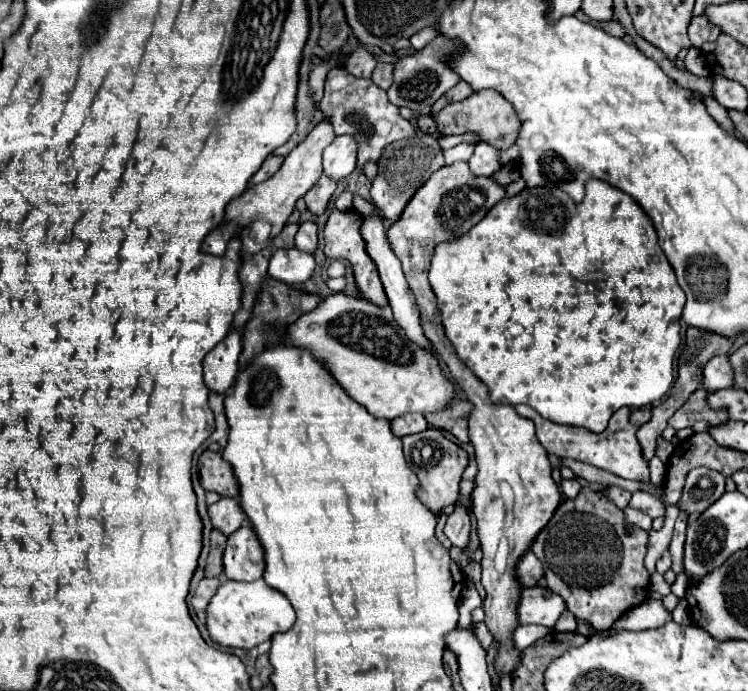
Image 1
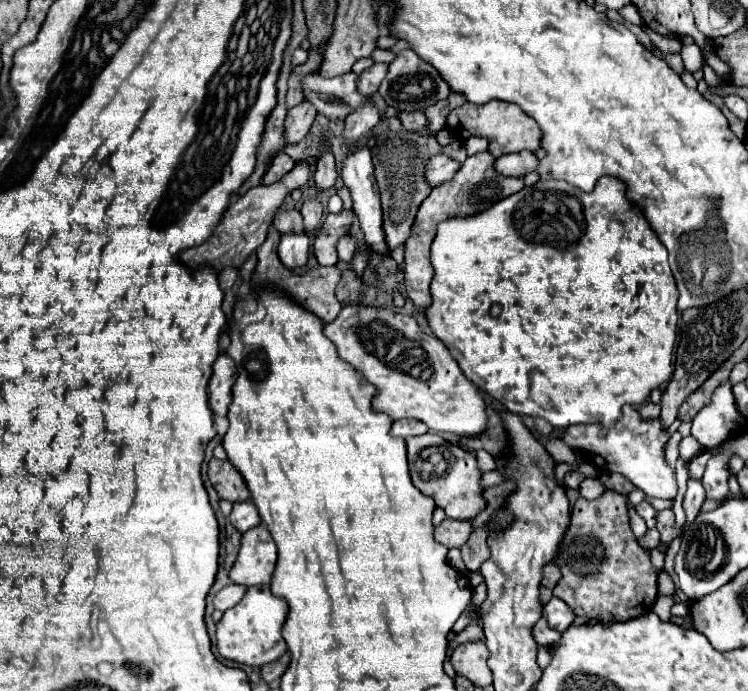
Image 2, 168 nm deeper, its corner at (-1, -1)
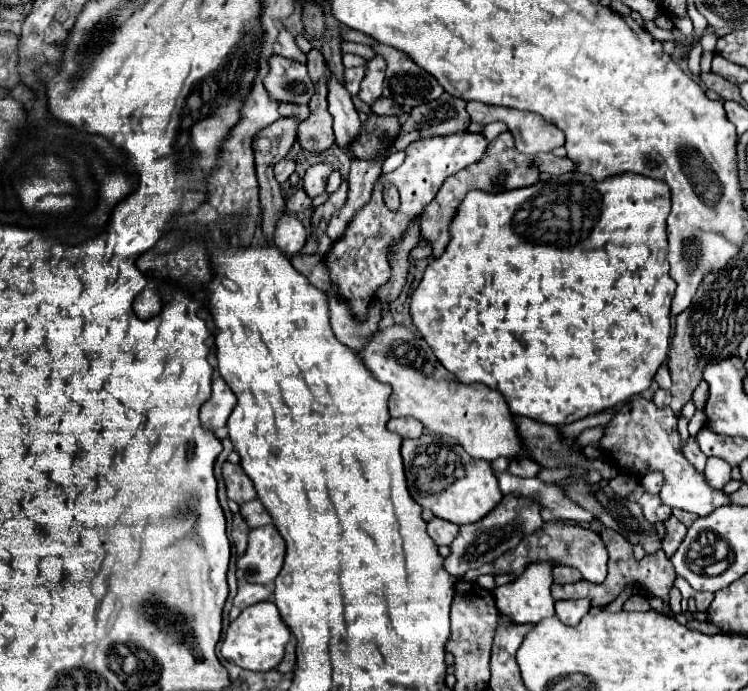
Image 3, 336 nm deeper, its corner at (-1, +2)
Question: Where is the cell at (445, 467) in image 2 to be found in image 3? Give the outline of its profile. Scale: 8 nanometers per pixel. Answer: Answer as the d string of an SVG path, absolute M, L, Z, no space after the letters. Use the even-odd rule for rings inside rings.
M421 435L419 439L405 439L401 455L411 497L421 507L431 509L435 517L455 525L475 523L485 517L503 497L491 465L487 461L469 457L459 443L445 443L433 435Z

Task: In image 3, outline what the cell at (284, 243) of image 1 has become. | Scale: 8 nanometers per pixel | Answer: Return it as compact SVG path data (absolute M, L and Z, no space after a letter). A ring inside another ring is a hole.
M303 189L295 191L289 199L287 199L287 213L293 213L293 215L299 215L303 211L311 209L311 199L307 197L307 193Z

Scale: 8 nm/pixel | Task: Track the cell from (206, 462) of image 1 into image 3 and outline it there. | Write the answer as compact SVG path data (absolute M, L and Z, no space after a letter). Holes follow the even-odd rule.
M227 461L223 465L223 479L225 479L225 487L227 487L227 497L233 499L235 503L241 505L241 503L253 501L257 497L255 485L245 475L245 471L241 469L241 465L233 465L233 463Z

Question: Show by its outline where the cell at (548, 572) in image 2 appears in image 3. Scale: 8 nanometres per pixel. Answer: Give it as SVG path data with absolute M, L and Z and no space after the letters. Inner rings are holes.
M557 565L553 569L553 583L575 583L581 579L581 573L573 567L565 567L565 565Z

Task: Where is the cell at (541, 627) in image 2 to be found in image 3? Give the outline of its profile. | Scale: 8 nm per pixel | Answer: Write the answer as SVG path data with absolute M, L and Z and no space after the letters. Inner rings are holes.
M533 563L523 575L503 587L495 587L497 609L517 623L539 623L551 617L555 599L551 597L551 563Z

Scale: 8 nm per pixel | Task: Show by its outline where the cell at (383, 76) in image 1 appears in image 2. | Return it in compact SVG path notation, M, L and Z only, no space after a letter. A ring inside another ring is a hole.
M373 64L371 68L363 70L357 76L357 92L361 92L363 96L371 96L377 92L379 82L385 78L387 72L387 64Z

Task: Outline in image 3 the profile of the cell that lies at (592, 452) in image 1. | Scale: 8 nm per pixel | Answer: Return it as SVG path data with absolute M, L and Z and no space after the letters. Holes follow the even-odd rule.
M635 397L635 401L623 403L611 421L605 425L605 433L601 437L601 449L613 463L619 463L619 469L633 475L643 477L647 473L659 471L663 473L663 487L661 487L661 501L669 507L677 507L689 513L695 513L699 517L709 515L721 505L729 503L729 497L725 491L715 491L705 483L705 477L697 473L679 451L679 433L677 433L677 415L671 411L671 407L657 409L653 401L647 401L643 397Z

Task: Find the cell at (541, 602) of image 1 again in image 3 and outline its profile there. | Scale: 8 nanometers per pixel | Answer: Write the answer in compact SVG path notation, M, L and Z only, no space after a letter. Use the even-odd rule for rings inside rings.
M571 599L571 601L555 601L555 615L565 625L577 625L583 615L587 615L591 603L589 599Z

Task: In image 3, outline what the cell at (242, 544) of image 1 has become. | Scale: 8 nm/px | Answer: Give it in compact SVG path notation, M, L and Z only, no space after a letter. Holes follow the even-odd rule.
M275 525L251 529L249 545L237 561L237 579L243 583L271 585L283 567L285 541Z

